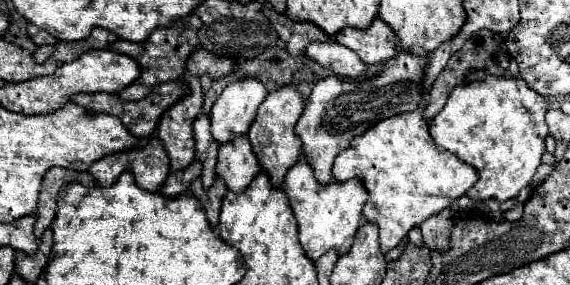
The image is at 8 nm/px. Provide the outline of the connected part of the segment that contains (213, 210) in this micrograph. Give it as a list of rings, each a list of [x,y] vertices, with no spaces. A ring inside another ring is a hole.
[[[196,179],[196,181],[190,185],[190,193],[202,203],[202,207],[204,207],[204,211],[206,211],[206,217],[208,217],[208,223],[216,229],[218,217],[220,217],[222,197],[226,195],[226,185],[224,185],[220,179],[216,179],[214,185],[212,185],[208,191],[204,191],[200,179]]]

